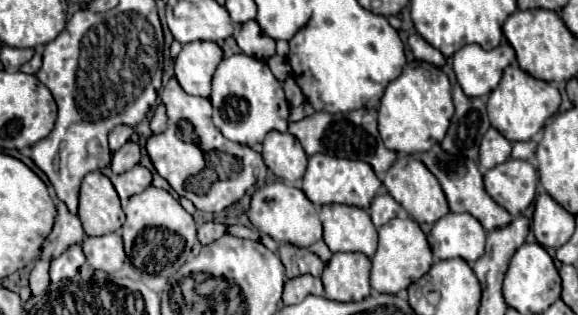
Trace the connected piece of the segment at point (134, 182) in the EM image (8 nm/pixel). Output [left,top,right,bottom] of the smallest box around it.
[111,165,151,203]

